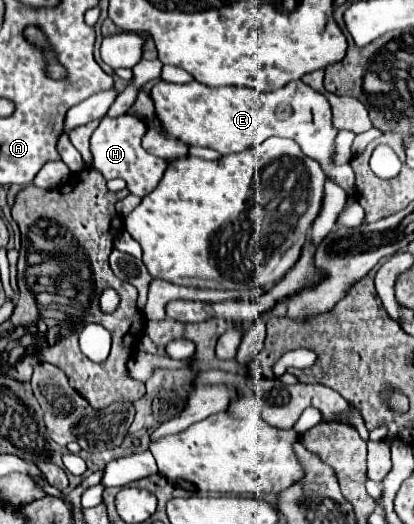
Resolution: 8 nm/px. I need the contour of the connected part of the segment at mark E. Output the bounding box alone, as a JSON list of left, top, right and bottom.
[151,80,355,196]

